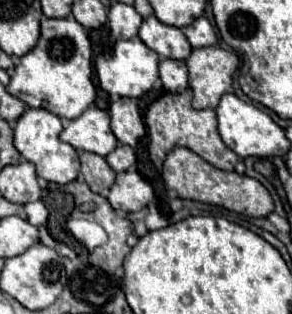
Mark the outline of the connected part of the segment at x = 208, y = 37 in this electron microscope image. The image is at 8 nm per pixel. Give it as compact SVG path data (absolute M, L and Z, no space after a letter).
M200 16L198 20L194 20L190 26L184 28L186 38L190 40L192 48L204 48L204 46L212 46L218 42L216 32L212 28L212 24L208 22L208 18Z

